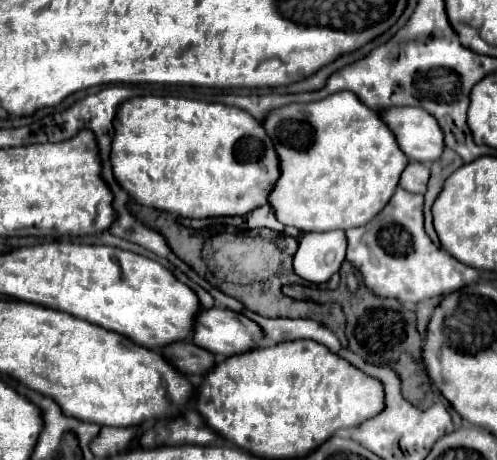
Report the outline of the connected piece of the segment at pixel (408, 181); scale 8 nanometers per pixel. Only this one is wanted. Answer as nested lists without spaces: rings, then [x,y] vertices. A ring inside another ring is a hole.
[[[409,162],[407,168],[401,174],[399,186],[407,192],[415,192],[415,194],[425,194],[427,192],[427,182],[429,182],[429,166],[427,164],[419,164],[419,162]]]

